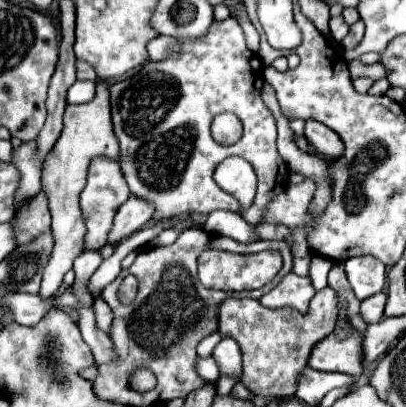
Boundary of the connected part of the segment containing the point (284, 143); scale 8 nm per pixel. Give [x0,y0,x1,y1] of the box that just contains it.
[262,83,332,219]

